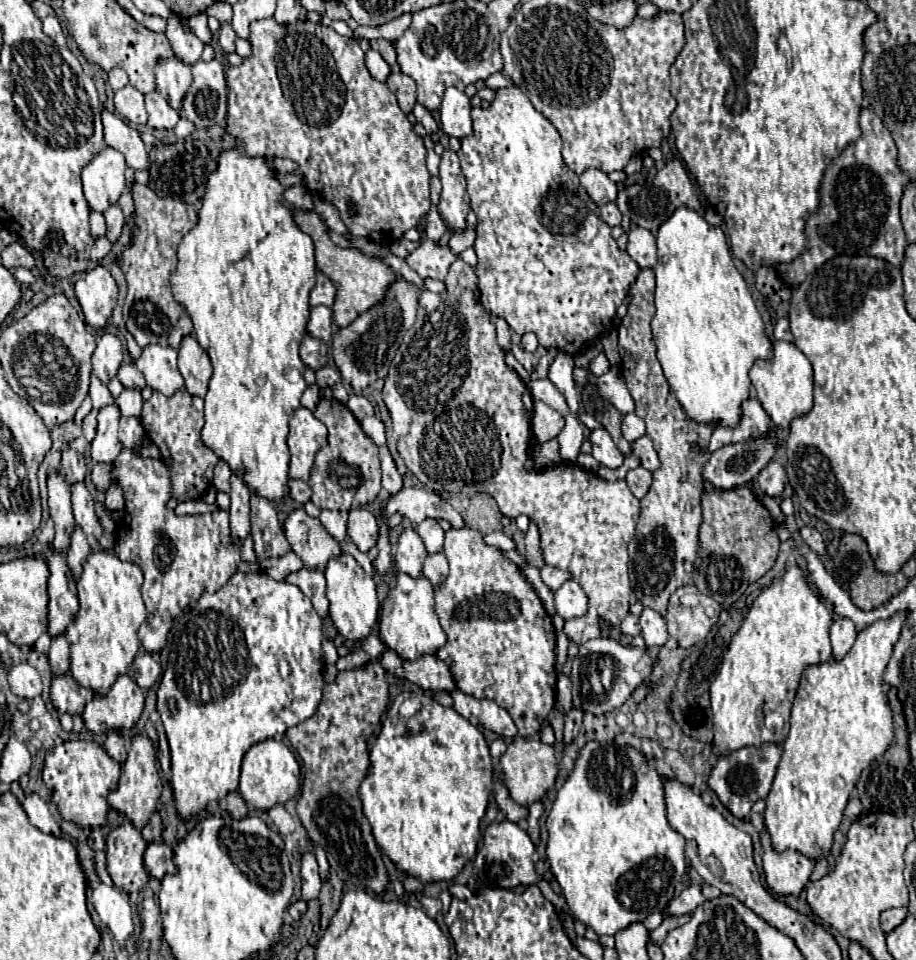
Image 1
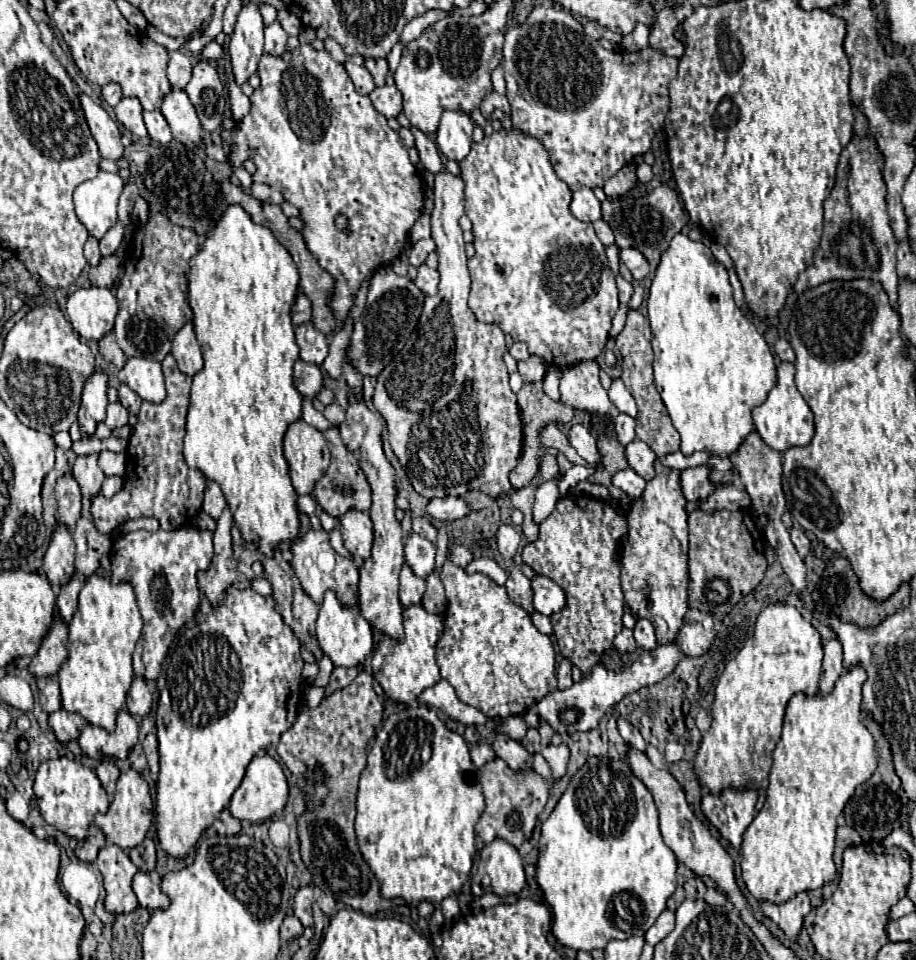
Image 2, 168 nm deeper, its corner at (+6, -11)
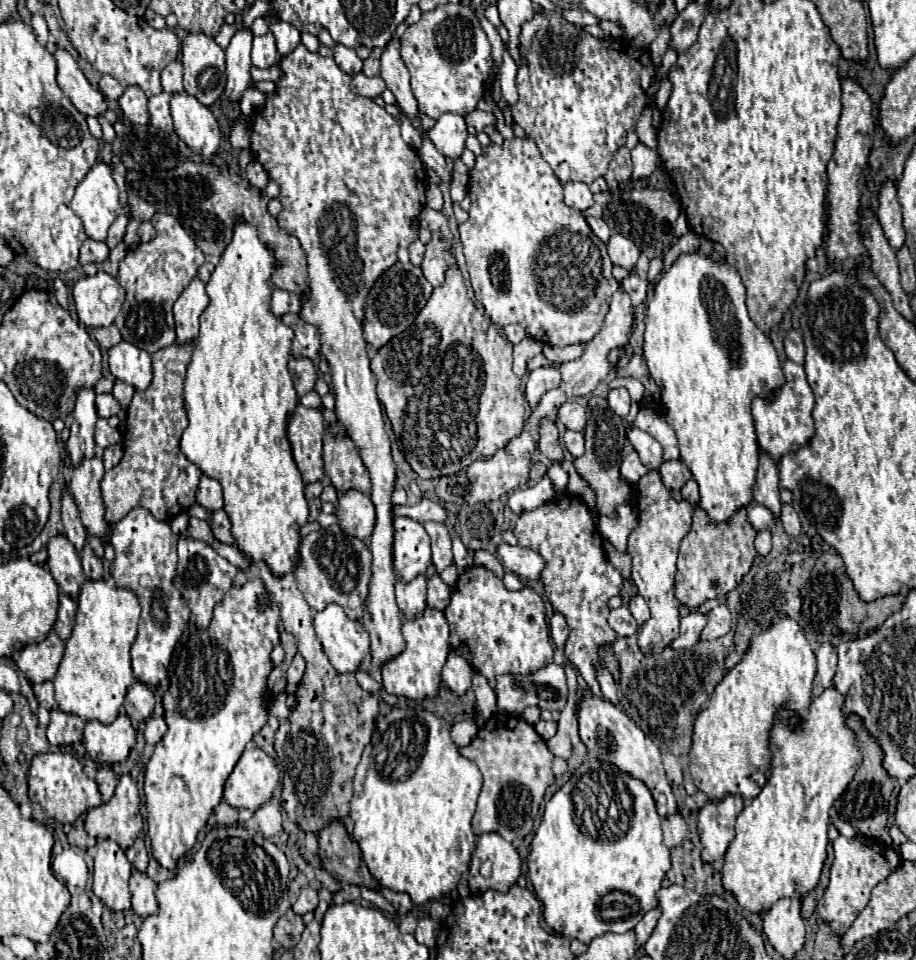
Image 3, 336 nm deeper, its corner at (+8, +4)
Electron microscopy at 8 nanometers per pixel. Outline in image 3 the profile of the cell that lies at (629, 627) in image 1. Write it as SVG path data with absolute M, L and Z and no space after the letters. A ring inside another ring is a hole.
M620 606L620 608L610 610L608 624L612 626L612 630L614 630L618 636L634 636L636 630L638 630L636 620L632 618L632 614L630 614L630 610L628 610L626 606Z

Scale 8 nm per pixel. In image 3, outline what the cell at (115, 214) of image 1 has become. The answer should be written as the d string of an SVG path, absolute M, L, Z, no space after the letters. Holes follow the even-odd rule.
M120 214L114 224L110 226L108 230L108 238L106 238L106 246L108 248L114 248L118 242L122 242L124 238L124 232L126 232L126 224L128 224L128 216L126 214Z

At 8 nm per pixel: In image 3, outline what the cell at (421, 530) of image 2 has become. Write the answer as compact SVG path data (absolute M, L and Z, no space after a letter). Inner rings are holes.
M424 522L424 528L432 538L432 560L434 560L436 572L440 574L452 562L450 532L444 524L436 524L436 522Z

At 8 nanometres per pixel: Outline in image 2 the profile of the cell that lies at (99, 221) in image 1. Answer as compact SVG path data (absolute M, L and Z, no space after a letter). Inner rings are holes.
M90 237L90 239L86 241L86 245L84 245L84 257L86 257L88 265L92 265L92 267L96 267L96 265L100 263L102 255L100 255L100 251L98 251L98 241L96 241L94 237Z

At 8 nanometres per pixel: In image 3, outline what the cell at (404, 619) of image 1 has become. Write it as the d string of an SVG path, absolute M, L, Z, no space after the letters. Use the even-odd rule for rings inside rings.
M426 606L418 618L406 618L402 624L402 634L406 640L404 652L382 664L382 684L388 694L406 696L412 700L434 696L440 684L440 668L450 652L448 644L448 624L444 612Z

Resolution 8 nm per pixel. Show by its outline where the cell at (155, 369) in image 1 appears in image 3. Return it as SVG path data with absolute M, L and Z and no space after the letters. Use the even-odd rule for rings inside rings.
M122 340L110 350L110 372L136 390L146 390L152 382L152 356Z

